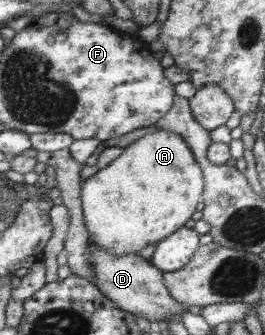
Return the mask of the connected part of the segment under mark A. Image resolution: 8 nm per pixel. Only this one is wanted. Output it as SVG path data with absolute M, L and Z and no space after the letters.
M158 128L136 142L126 146L122 154L105 168L83 181L81 191L82 211L90 243L108 250L113 255L138 253L144 246L158 243L181 230L186 221L194 215L202 187L205 187L205 174L197 162L192 148L180 134Z

